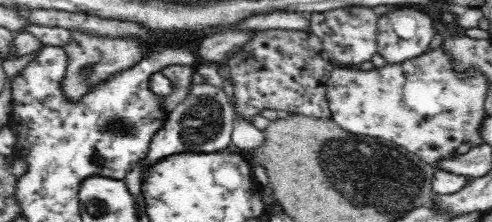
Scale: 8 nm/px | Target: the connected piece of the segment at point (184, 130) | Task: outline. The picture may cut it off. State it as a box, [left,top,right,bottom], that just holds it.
[146,83,235,163]

